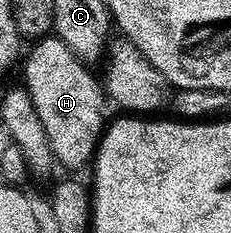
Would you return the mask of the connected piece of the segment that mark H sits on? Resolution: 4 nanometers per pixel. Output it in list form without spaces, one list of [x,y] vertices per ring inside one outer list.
[[[41,37],[30,47],[33,48],[29,56],[28,51],[24,56],[23,85],[29,91],[31,105],[35,105],[35,113],[39,113],[39,121],[43,121],[54,160],[65,167],[81,167],[85,162],[88,164],[94,158],[107,123],[107,118],[101,112],[107,104],[102,84],[62,39]]]

